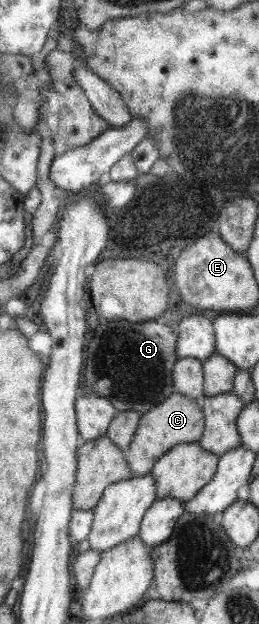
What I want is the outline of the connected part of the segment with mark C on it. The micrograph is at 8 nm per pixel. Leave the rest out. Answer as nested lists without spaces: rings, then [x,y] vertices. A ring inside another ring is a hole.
[[[181,394],[170,395],[163,403],[154,406],[153,410],[140,415],[139,423],[130,442],[129,452],[124,459],[133,471],[133,477],[146,475],[153,469],[154,462],[158,461],[172,447],[178,443],[197,442],[204,433],[205,419],[201,403],[198,400],[188,400]]]

